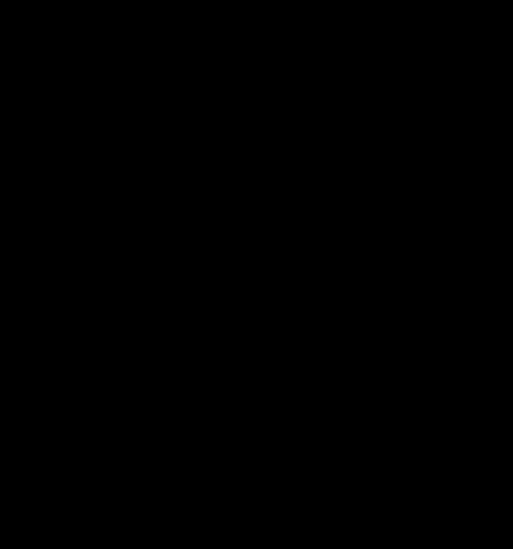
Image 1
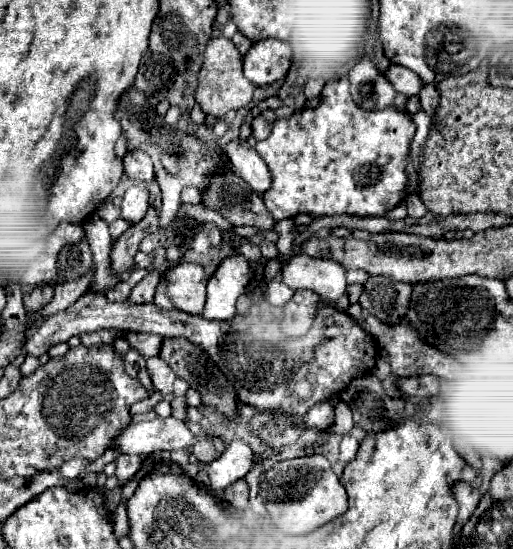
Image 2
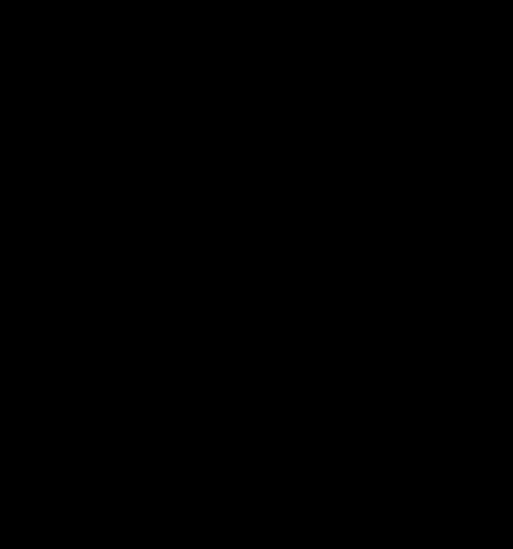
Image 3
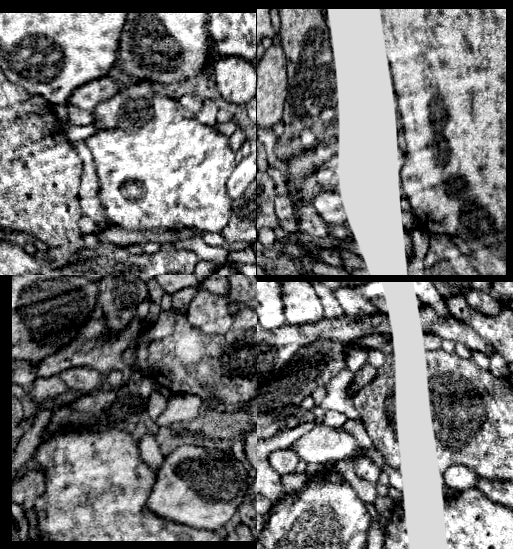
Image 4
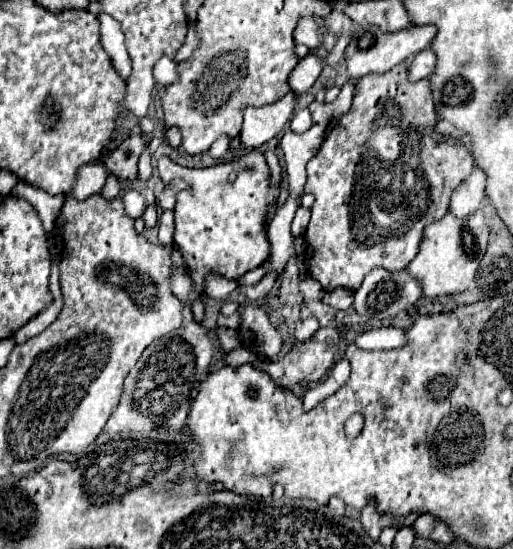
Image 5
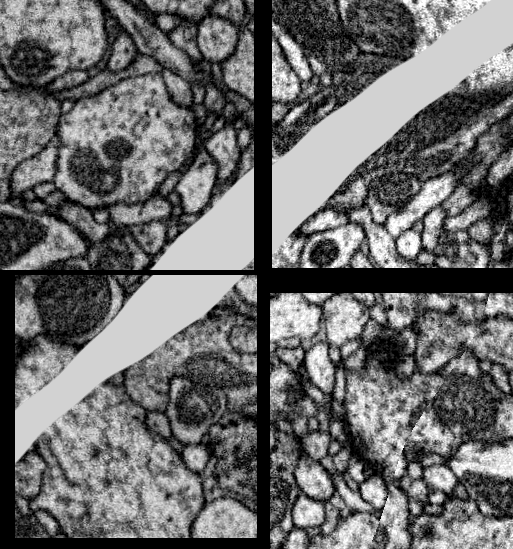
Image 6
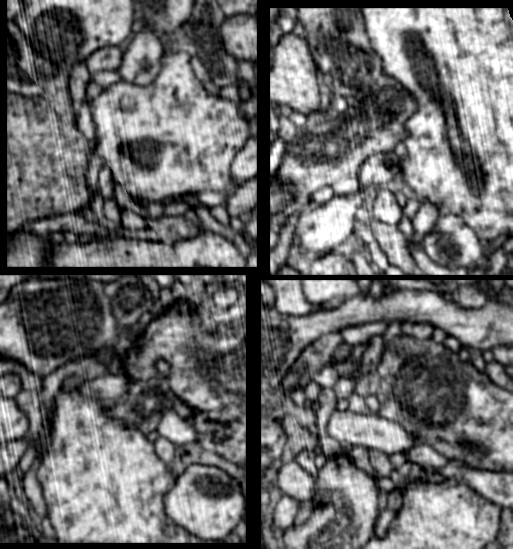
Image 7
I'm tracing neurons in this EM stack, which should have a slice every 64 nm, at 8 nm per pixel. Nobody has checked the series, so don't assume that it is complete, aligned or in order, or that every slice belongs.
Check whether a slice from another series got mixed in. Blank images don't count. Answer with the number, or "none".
5

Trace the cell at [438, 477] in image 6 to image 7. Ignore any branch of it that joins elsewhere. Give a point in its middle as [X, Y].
[425, 456]

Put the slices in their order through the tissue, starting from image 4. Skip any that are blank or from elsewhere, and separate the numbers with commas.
4, 2, 7, 6

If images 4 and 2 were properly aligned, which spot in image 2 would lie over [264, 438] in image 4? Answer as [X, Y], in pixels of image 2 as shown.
[228, 429]

